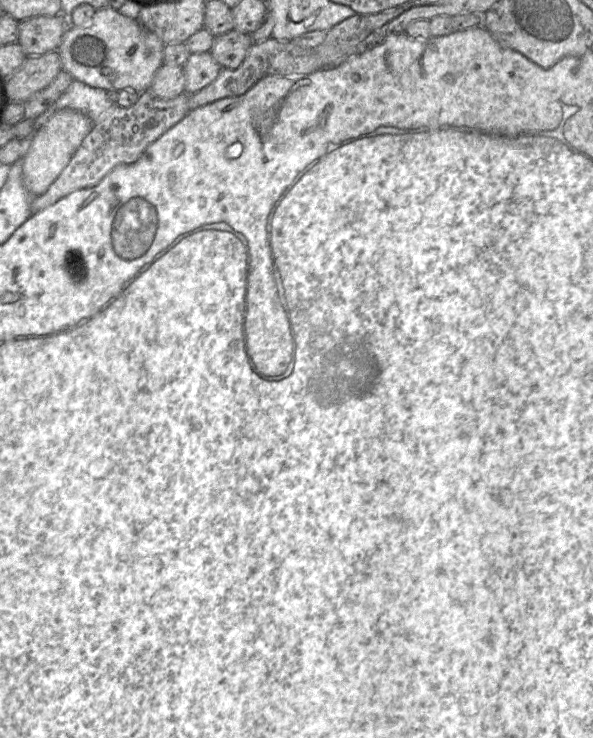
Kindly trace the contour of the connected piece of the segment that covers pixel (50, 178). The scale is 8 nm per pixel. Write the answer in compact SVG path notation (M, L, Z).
M64 108L57 111L35 133L30 148L22 160L22 180L32 197L44 194L68 165L94 123L79 111Z

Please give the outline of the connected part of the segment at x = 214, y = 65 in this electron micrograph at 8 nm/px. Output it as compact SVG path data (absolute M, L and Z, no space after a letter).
M210 52L191 53L183 66L185 93L192 95L215 80L221 66Z

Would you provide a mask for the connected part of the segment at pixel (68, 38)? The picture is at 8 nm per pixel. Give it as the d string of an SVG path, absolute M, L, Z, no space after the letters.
M105 7L96 9L91 22L86 26L68 25L58 52L62 69L70 73L74 80L106 91L132 89L142 93L150 90L153 78L163 64L164 46L165 44L154 33L145 29L138 19L131 19L122 15L118 10Z

